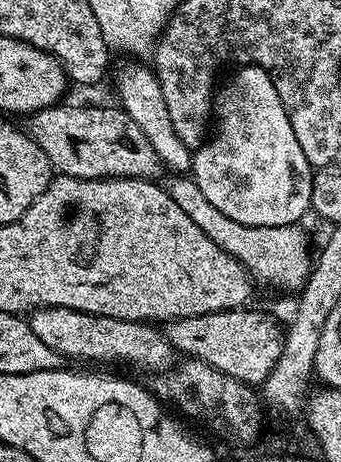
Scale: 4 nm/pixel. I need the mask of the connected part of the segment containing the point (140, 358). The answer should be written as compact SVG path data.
M59 306L35 309L28 321L32 332L36 332L36 336L40 336L44 344L48 344L48 348L52 348L66 360L84 358L88 364L131 362L134 366L143 366L146 370L158 370L157 372L169 370L176 362L176 351L166 339L165 333L145 322L116 320L112 316L96 316Z

